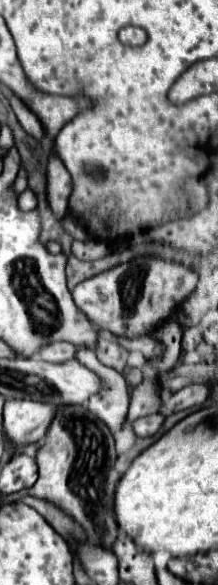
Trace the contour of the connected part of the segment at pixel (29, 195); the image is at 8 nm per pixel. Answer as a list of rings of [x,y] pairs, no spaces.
[[[26,189],[26,197],[20,196],[18,198],[18,204],[22,211],[30,211],[37,207],[38,200],[32,190]]]

